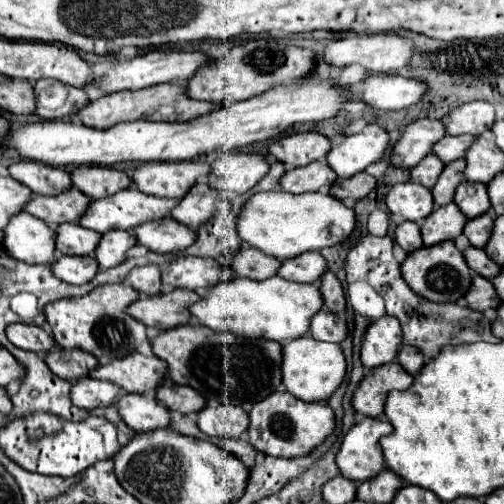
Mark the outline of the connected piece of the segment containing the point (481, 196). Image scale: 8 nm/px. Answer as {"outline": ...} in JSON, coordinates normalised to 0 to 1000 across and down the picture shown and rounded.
{"outline":[[[913,363],[905,375],[905,391],[901,403],[913,407],[917,423],[937,431],[952,431],[960,423],[972,419],[972,395],[968,395],[968,375],[960,371],[960,363]]]}

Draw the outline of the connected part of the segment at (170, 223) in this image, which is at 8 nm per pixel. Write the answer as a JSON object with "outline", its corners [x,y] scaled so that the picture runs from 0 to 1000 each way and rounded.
{"outline":[[[341,431],[274,446],[270,454],[262,454],[262,462],[270,466],[278,486],[310,502],[365,498],[389,478],[389,458],[365,450],[365,442],[349,442]]]}

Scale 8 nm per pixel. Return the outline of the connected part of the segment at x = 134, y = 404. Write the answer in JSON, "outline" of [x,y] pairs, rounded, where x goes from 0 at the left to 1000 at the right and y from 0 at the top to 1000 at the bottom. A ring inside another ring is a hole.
{"outline":[[[242,784],[230,804],[250,843],[274,859],[329,851],[337,843],[337,812],[306,784]]]}

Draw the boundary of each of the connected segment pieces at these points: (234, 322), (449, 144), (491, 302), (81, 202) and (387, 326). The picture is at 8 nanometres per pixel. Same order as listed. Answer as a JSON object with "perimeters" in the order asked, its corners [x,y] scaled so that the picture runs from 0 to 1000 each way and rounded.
{"perimeters":[[[[552,546],[500,558],[500,554],[460,554],[413,573],[393,601],[377,609],[381,629],[425,657],[460,657],[464,665],[496,665],[508,673],[540,677],[579,677],[615,665],[615,633],[639,613],[639,581],[627,562],[599,565],[567,558]]],[[[885,268],[873,284],[861,288],[857,304],[873,308],[873,315],[881,323],[893,323],[897,315],[917,315],[921,300],[929,300],[929,288],[937,288],[937,276],[944,276],[944,272],[933,272],[933,268],[917,268],[917,272]]],[[[944,546],[937,554],[937,569],[925,581],[925,597],[933,605],[933,613],[940,617],[964,617],[964,613],[988,613],[996,593],[984,585],[984,573],[976,565],[976,558],[968,558],[964,550]]],[[[143,371],[111,391],[67,387],[67,395],[48,415],[95,446],[119,446],[119,442],[151,442],[151,435],[159,435],[175,403],[183,403],[183,395]]],[[[762,625],[734,641],[722,677],[714,712],[726,732],[746,732],[754,724],[786,716],[786,704],[798,685],[798,653],[786,629]]]]}

